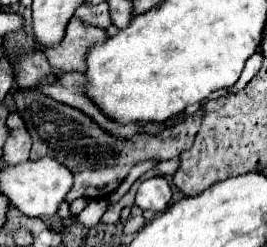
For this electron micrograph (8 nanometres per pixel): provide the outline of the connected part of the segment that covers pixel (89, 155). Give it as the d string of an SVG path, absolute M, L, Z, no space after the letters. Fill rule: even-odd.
M18 91L16 111L22 115L32 135L32 161L52 157L64 163L74 173L74 187L66 197L68 203L72 203L78 197L106 199L110 193L116 191L116 187L126 179L126 175L136 163L148 159L166 161L178 157L182 151L192 147L194 135L198 133L200 123L204 119L204 111L196 111L194 115L188 115L172 131L162 131L158 135L140 133L132 139L120 139L116 135L108 135L98 123L88 119L88 115L84 115L82 111L76 111L66 103L56 103L54 99L44 97L40 91Z

